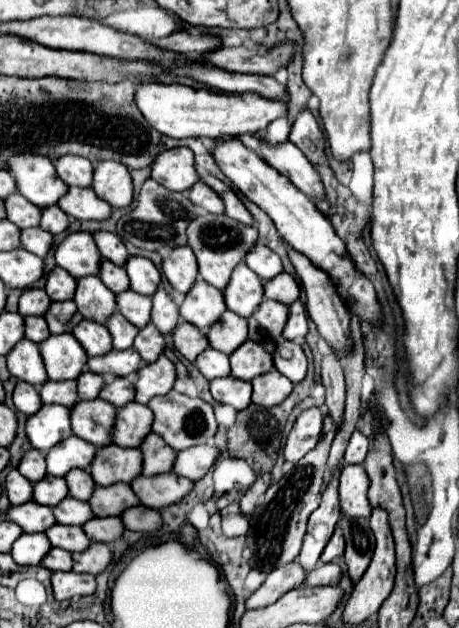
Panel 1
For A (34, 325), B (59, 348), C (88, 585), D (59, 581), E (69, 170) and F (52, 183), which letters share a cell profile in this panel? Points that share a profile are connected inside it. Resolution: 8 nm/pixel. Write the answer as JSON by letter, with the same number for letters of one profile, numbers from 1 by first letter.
{"A":1,"B":2,"C":3,"D":3,"E":4,"F":5}

